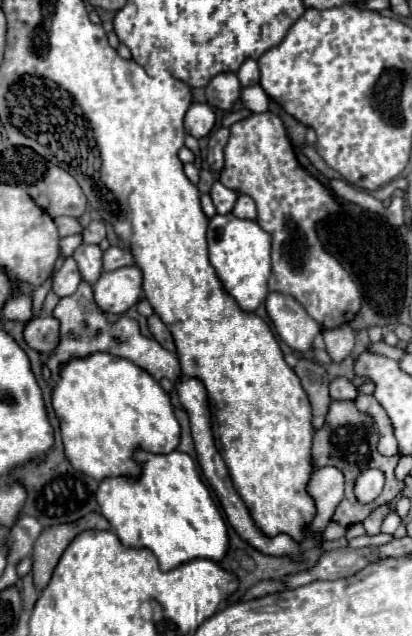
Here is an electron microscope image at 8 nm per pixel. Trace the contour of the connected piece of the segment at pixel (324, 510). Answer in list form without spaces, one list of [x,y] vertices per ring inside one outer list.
[[[322,467],[318,469],[308,485],[310,495],[316,501],[318,513],[312,521],[312,529],[324,531],[326,525],[332,521],[332,515],[338,507],[338,503],[344,497],[344,475],[336,467]]]

